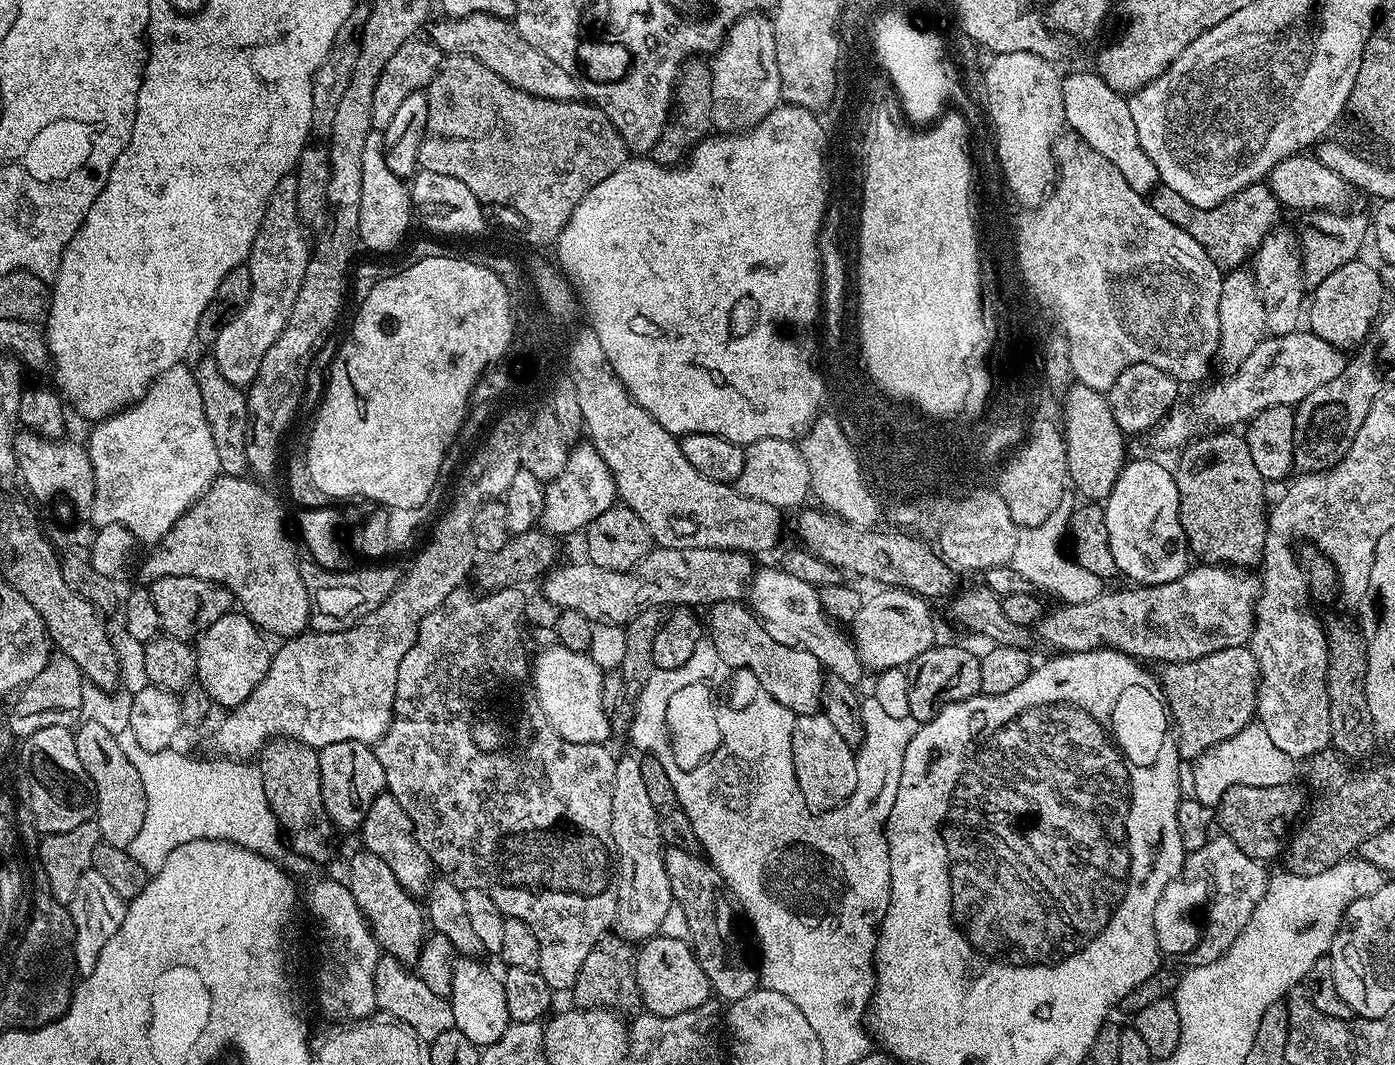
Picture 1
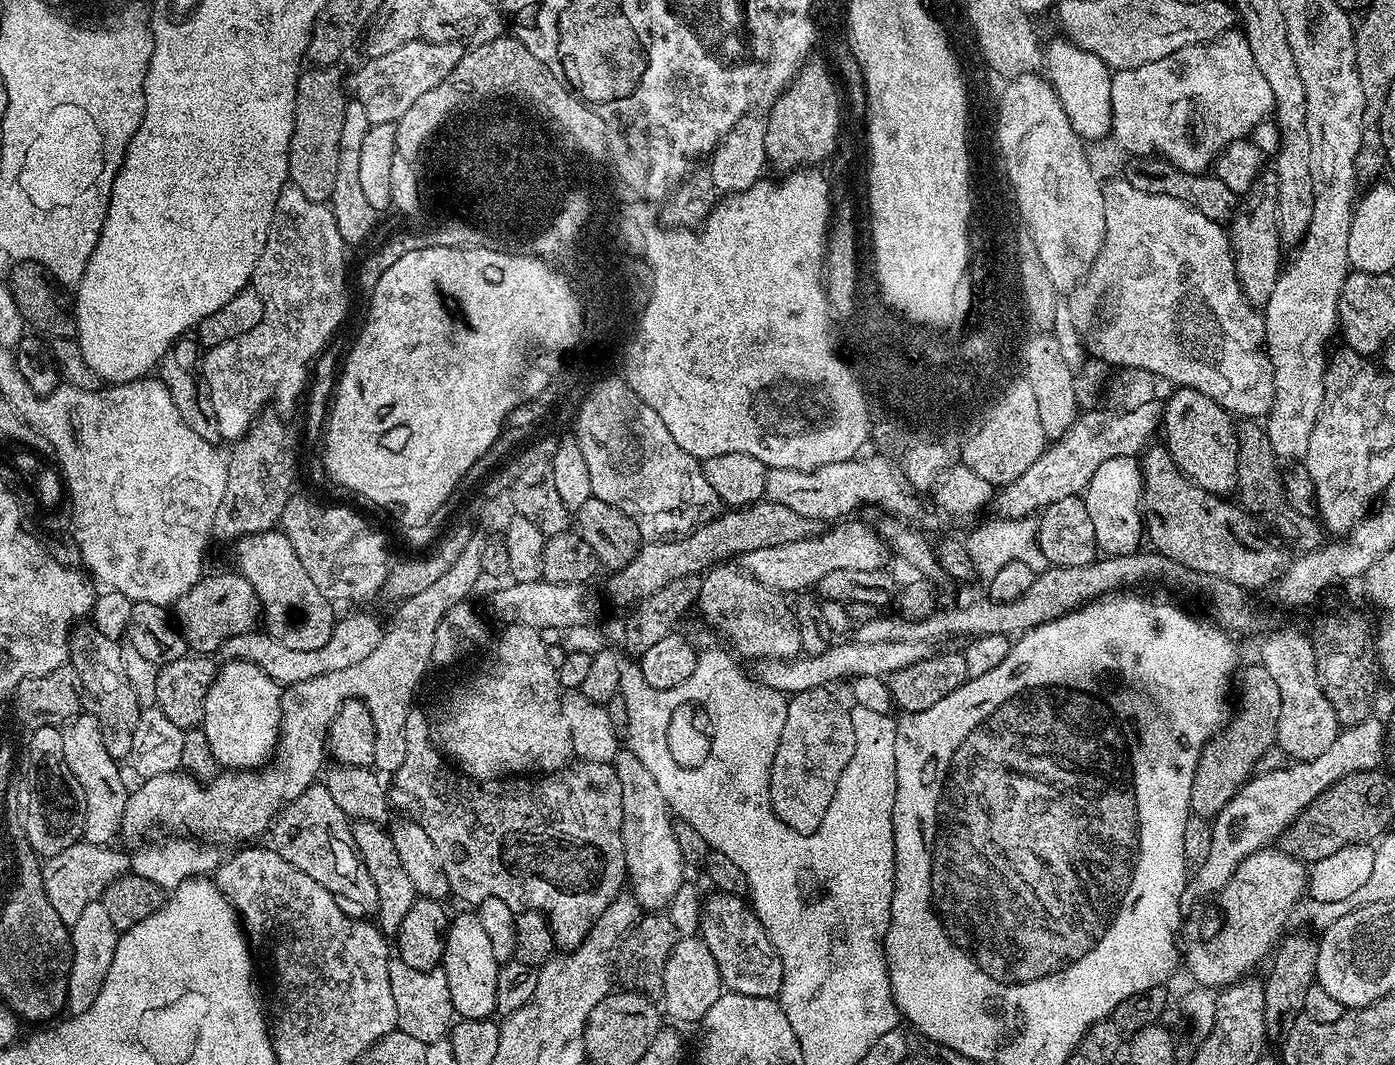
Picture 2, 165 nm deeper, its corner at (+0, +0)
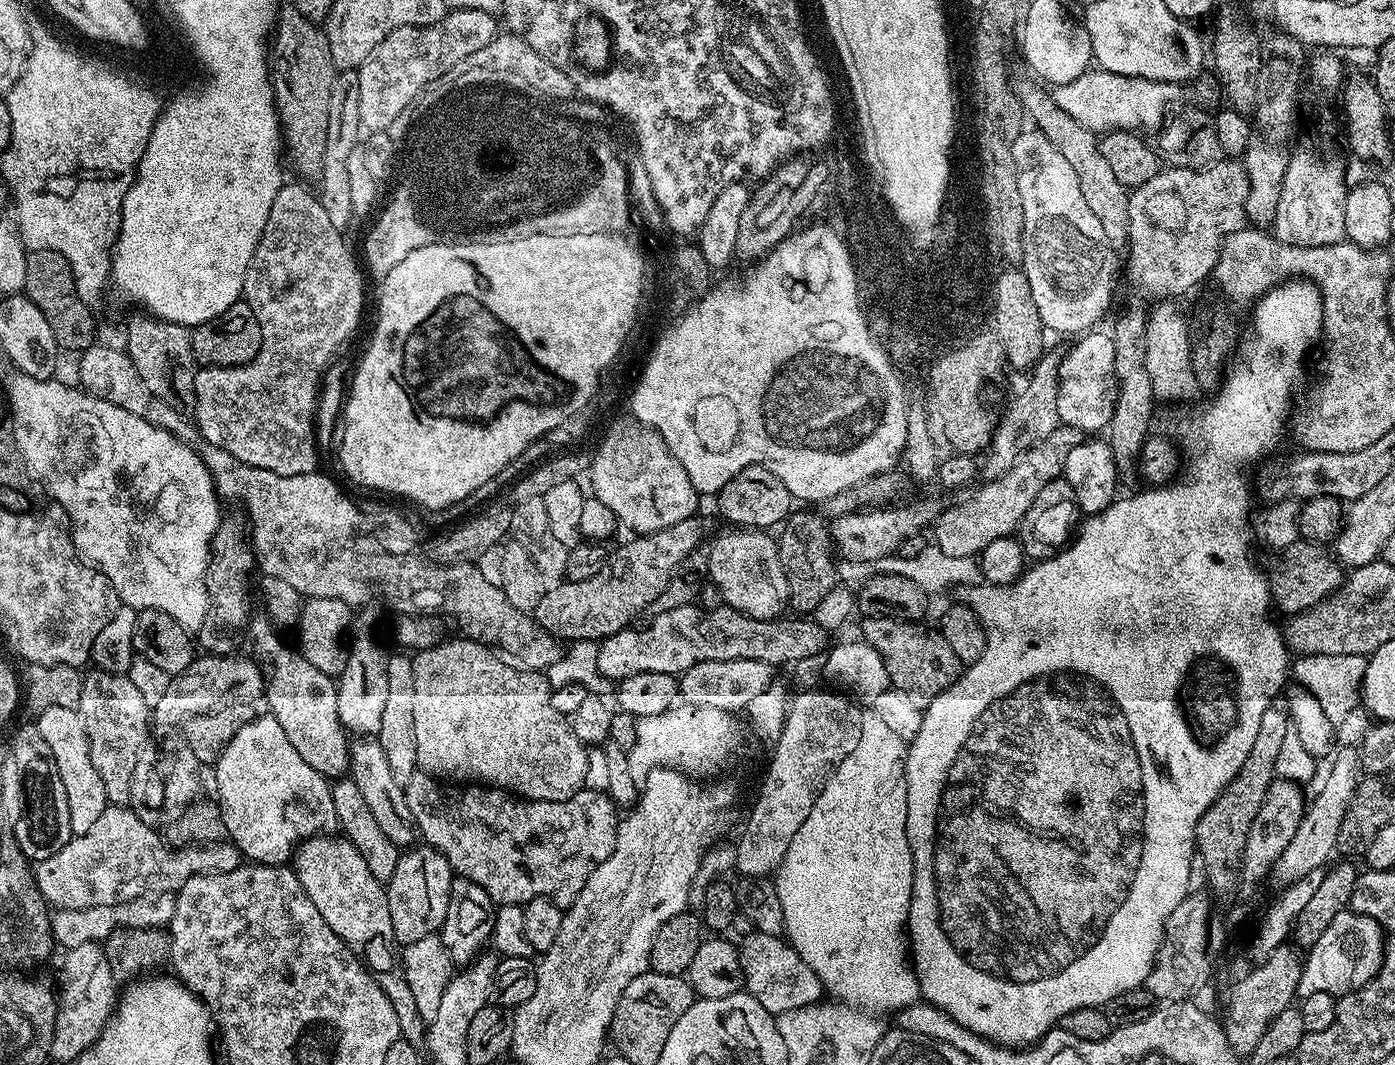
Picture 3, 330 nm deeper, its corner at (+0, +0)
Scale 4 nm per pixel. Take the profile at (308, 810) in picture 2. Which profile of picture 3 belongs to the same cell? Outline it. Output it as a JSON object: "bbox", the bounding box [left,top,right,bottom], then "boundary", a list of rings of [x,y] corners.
{"bbox":[294,834,426,1045],"boundary":[[[321,834],[300,841],[294,853],[294,871],[302,890],[314,902],[318,914],[326,918],[326,926],[342,938],[369,972],[375,974],[378,986],[390,998],[394,1014],[398,1014],[398,1026],[403,1039],[411,1044],[423,1045],[426,1040],[426,1021],[418,1014],[410,982],[406,982],[402,968],[402,945],[394,934],[394,922],[390,922],[390,906],[385,885],[366,866],[366,858],[347,838],[340,834]]]}

